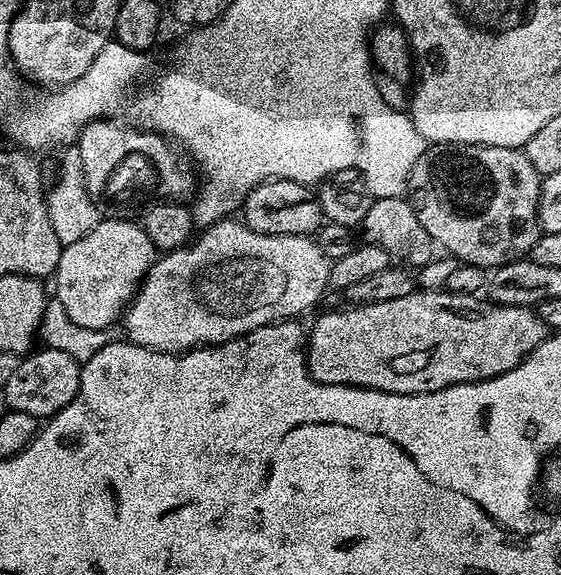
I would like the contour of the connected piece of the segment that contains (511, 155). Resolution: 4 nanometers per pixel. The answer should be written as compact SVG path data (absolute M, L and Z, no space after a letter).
M432 144L418 156L418 164L408 177L408 190L410 191L410 201L418 220L422 220L422 228L430 232L433 243L440 246L441 251L447 252L457 258L460 263L466 265L476 265L483 268L495 268L504 266L508 262L519 262L525 256L531 255L534 244L541 236L540 221L536 213L538 212L538 200L540 199L540 183L542 175L526 160L523 149L520 148L498 148L497 146L461 146L459 144Z

